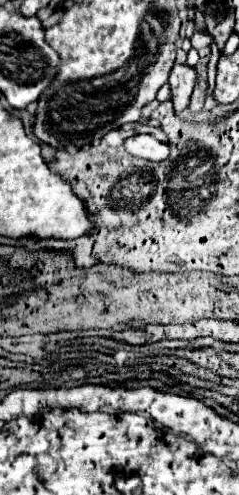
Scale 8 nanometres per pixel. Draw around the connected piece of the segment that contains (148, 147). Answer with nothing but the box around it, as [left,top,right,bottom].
[124,134,170,162]

